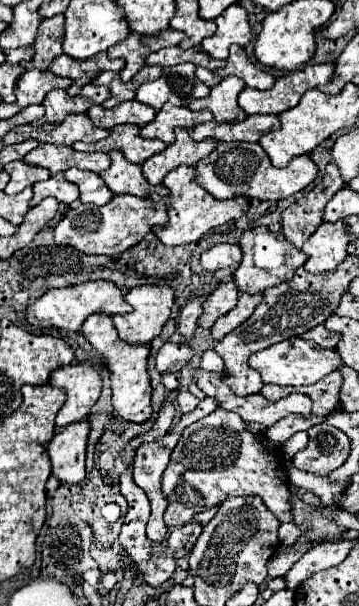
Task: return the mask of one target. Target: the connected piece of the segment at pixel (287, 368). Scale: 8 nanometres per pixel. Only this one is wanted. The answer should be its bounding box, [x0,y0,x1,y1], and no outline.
[249,338,343,386]

